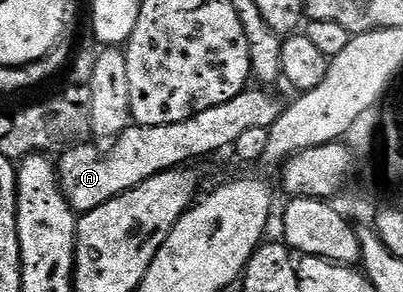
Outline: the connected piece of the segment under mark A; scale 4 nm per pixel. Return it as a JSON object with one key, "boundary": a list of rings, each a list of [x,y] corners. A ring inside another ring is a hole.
{"boundary":[[[246,89],[240,91],[238,95],[235,97],[231,97],[231,101],[223,101],[223,105],[215,105],[211,109],[203,109],[203,113],[195,113],[191,117],[187,117],[187,121],[175,121],[171,125],[143,125],[142,127],[136,125],[130,125],[125,128],[125,130],[120,131],[117,136],[108,144],[109,151],[101,152],[99,148],[93,144],[93,141],[86,141],[83,143],[77,144],[75,147],[71,147],[60,152],[59,158],[56,160],[55,166],[57,168],[57,180],[61,182],[61,191],[65,194],[65,200],[71,205],[71,209],[78,213],[84,213],[86,211],[90,211],[91,209],[95,209],[99,205],[103,205],[107,201],[111,201],[111,197],[115,197],[116,195],[121,195],[125,191],[130,191],[131,189],[135,189],[135,185],[139,185],[143,181],[147,181],[151,177],[155,177],[161,171],[170,171],[171,169],[175,169],[176,167],[184,167],[186,165],[192,164],[194,161],[192,159],[205,159],[208,155],[213,155],[216,151],[221,151],[224,149],[232,148],[233,143],[235,141],[239,141],[239,137],[243,132],[247,129],[263,129],[264,127],[270,127],[274,121],[276,121],[283,110],[283,103],[280,103],[279,100],[276,99],[275,96],[272,95],[272,90],[269,89],[257,89],[261,91],[252,91],[252,89]]]}

